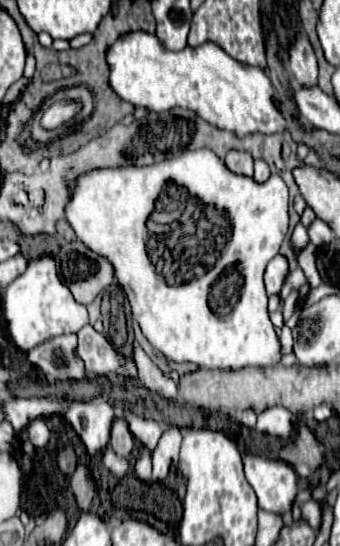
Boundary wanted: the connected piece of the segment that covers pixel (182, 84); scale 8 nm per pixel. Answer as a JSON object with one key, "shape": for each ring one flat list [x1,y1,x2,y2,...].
{"shape":[[126,34,108,50,110,86,114,92,152,112,170,108,188,108,208,124,232,132,238,138,248,134,278,134,286,130,286,116,274,104,274,88,262,68,242,64,228,56,218,44,204,42,200,48,186,46,184,50,162,50,154,34]]}

